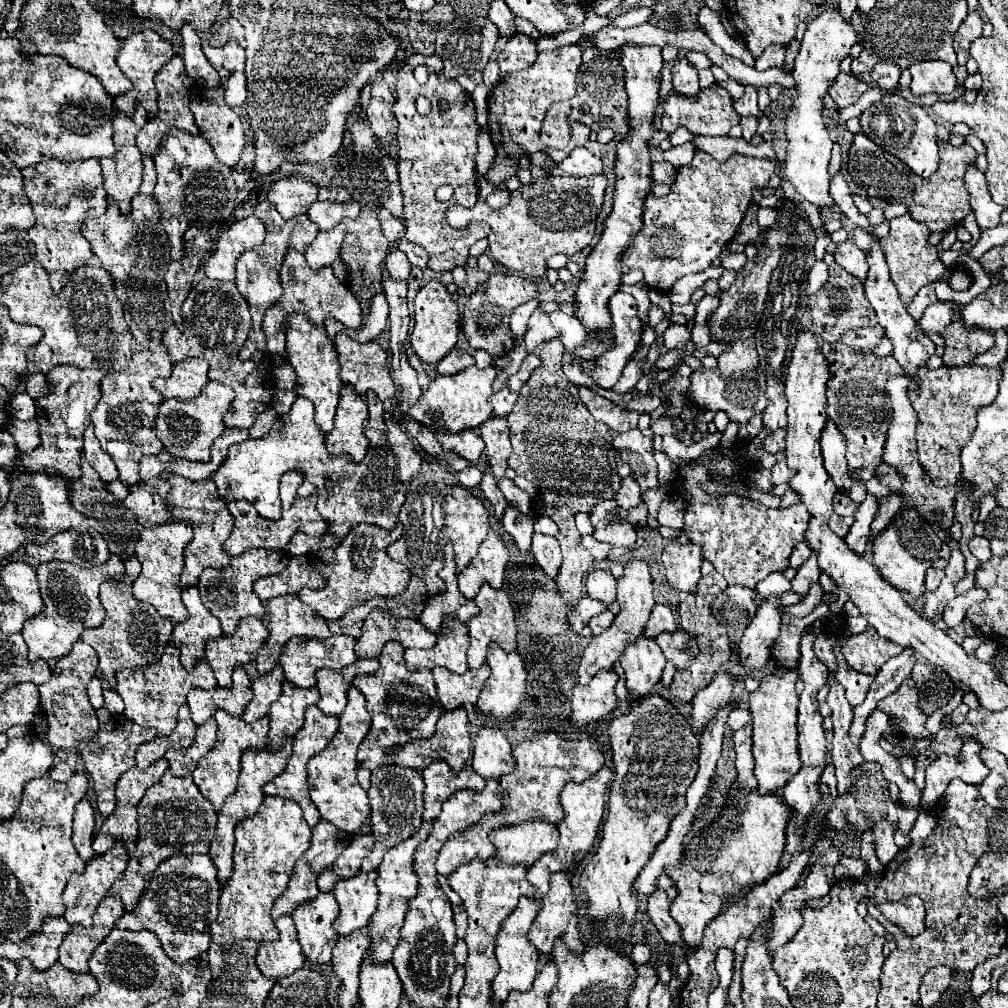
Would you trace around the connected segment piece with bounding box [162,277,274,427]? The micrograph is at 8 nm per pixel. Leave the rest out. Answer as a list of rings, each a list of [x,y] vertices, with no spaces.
[[[200,277],[184,301],[182,317],[184,317],[182,325],[168,327],[162,337],[162,343],[168,349],[172,365],[176,365],[180,359],[186,357],[200,357],[208,361],[210,365],[208,377],[212,381],[232,387],[236,393],[234,401],[230,403],[230,409],[224,415],[224,425],[226,427],[254,425],[256,417],[272,405],[274,381],[270,371],[260,369],[252,361],[238,359],[238,351],[244,345],[252,327],[246,299],[240,295],[240,291],[232,281],[212,281],[208,277]]]

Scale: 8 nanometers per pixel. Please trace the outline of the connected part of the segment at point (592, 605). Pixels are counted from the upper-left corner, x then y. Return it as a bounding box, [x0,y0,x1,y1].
[568,597,608,633]

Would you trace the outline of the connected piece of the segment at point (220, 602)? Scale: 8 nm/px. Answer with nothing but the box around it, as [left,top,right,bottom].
[198,549,290,635]

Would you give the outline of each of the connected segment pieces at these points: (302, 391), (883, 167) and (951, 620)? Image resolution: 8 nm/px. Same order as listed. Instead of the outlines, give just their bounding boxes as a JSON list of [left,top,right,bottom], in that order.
[[286,313,340,433],[848,133,978,231],[942,587,986,627]]

